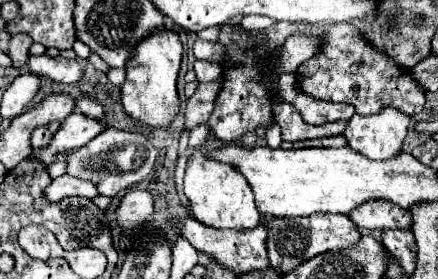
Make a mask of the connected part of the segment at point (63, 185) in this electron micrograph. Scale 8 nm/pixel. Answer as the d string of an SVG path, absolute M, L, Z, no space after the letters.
M61 175L61 177L51 181L51 185L43 191L43 195L49 203L61 203L63 199L69 199L69 197L89 197L89 199L93 199L97 195L97 187L93 187L93 183L85 183L81 179Z

